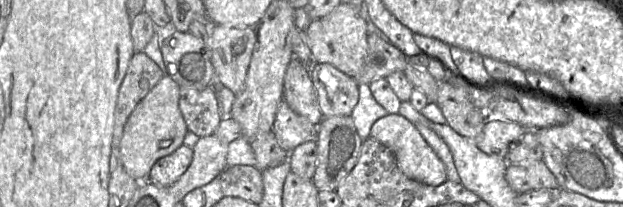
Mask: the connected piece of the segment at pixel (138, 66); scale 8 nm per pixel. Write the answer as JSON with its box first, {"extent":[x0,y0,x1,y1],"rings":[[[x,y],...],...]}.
{"extent":[111,52,163,155],"rings":[[[137,52],[132,56],[118,91],[114,112],[111,145],[117,147],[119,155],[121,138],[129,116],[137,104],[146,97],[163,77],[161,69],[145,52]]]}

